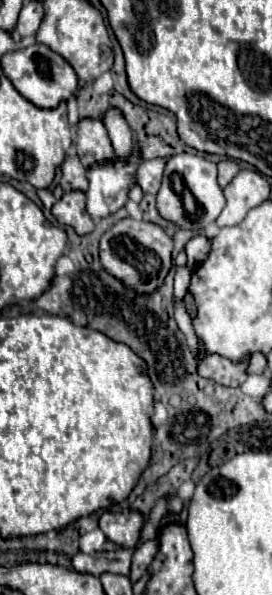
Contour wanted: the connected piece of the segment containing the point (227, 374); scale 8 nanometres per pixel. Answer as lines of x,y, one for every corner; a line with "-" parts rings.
198,341
198,375
204,379
212,379
226,387
238,387
248,377
248,361
250,355
242,361
230,361
226,357
220,357
218,353
206,351
204,343

